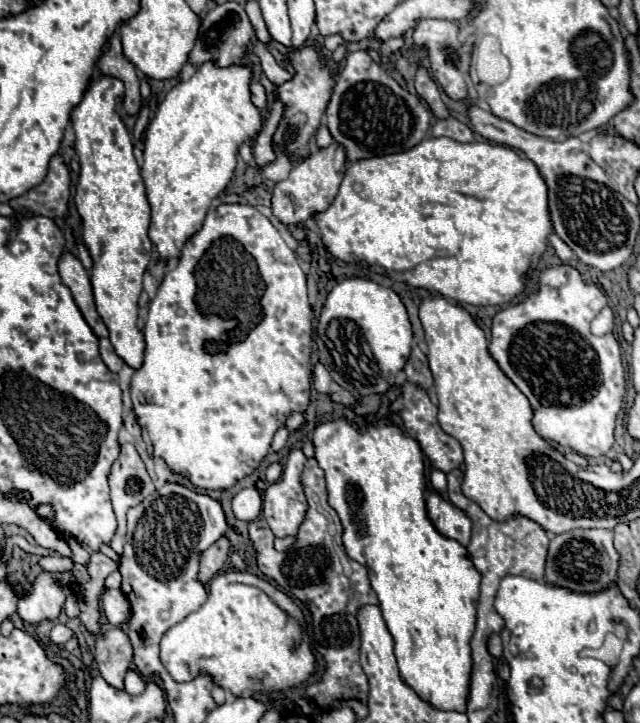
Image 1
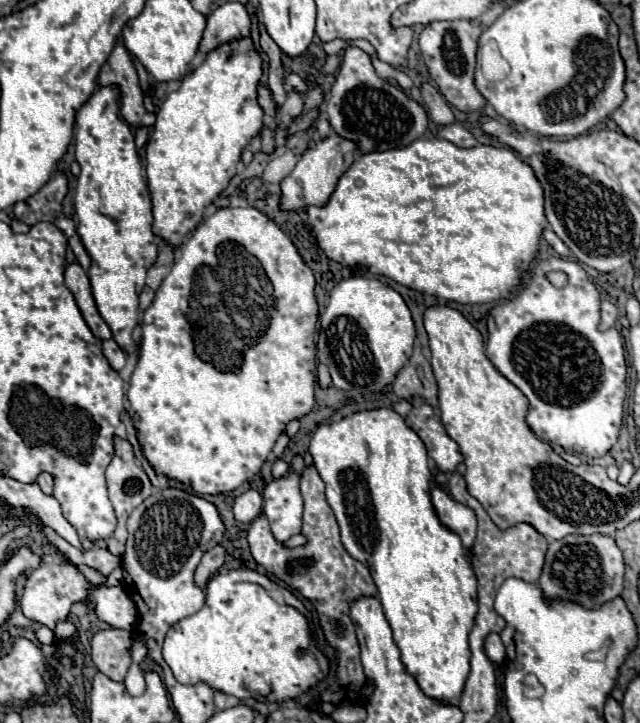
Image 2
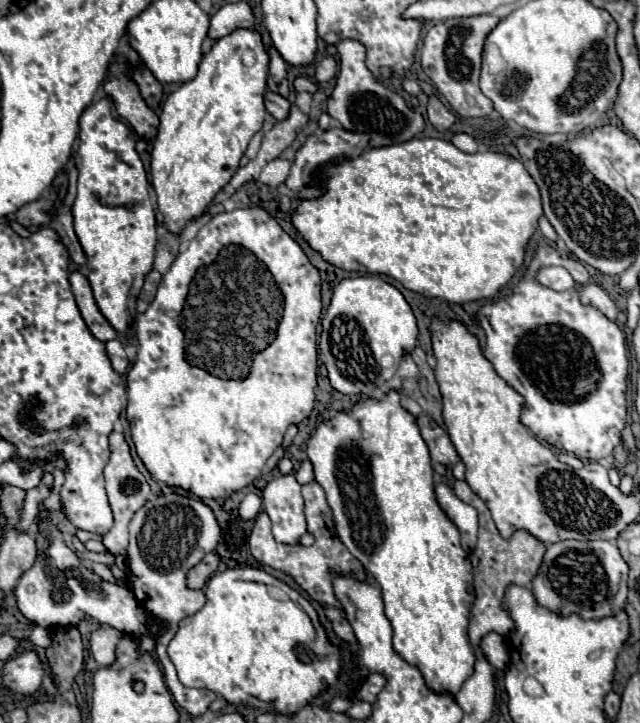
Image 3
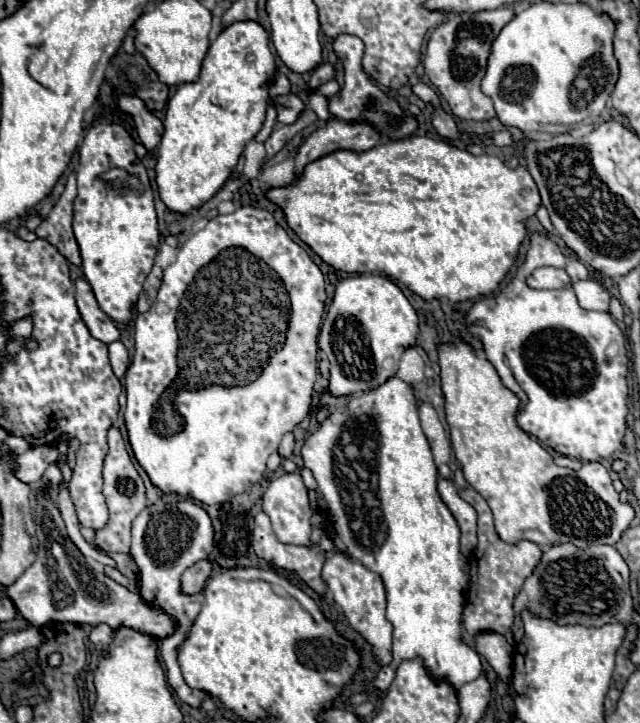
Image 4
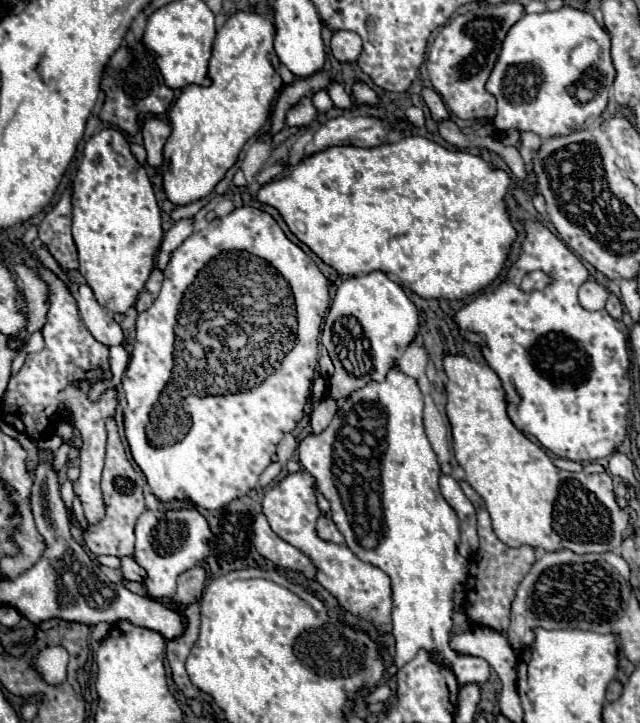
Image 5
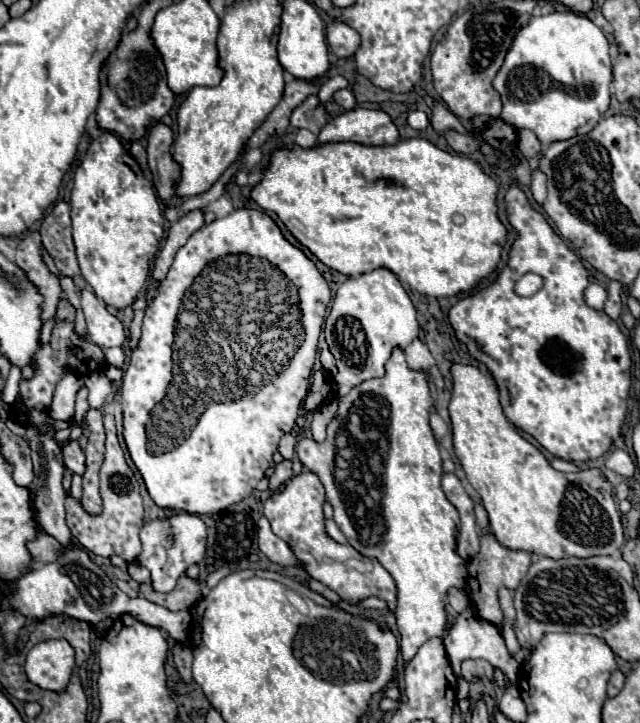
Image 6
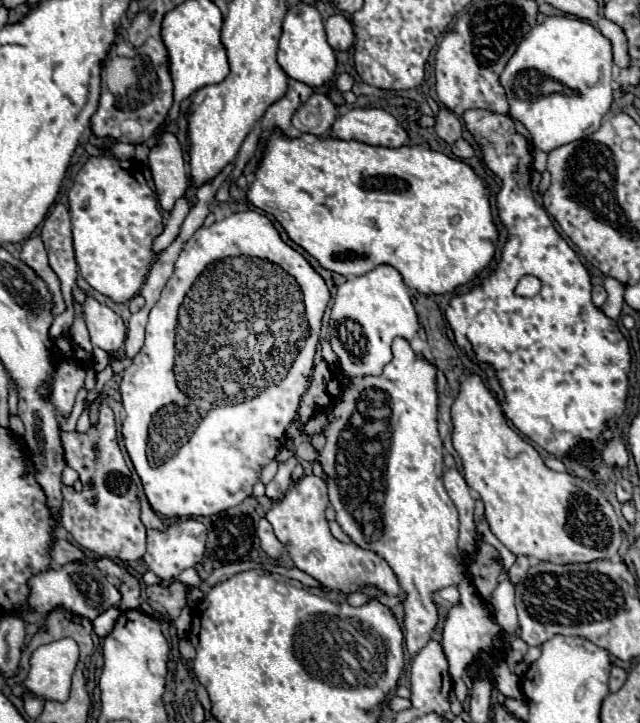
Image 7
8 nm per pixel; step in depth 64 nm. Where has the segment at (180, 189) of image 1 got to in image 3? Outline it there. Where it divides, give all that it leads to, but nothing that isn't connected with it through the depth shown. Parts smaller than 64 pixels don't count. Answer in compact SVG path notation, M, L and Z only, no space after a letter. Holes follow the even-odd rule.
M236 30L214 42L212 50L202 58L198 74L164 102L158 134L152 140L150 178L158 212L168 232L180 234L190 222L200 218L238 170L248 142L264 124L268 62L260 34L256 30ZM246 50L252 50L252 62L242 60Z

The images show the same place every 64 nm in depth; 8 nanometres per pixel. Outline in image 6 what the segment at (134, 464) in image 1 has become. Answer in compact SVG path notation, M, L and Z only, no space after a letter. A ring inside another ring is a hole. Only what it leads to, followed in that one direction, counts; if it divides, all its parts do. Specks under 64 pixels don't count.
M106 414L104 416L104 426L106 426L106 454L104 454L104 464L100 470L100 494L104 500L104 510L98 516L88 516L84 508L72 498L66 496L66 520L68 528L72 528L72 536L92 554L96 556L120 556L126 562L134 562L136 556L140 554L140 524L144 518L144 508L142 508L142 496L140 496L140 484L126 464L124 452L118 444L116 436L116 426L114 426L114 416Z

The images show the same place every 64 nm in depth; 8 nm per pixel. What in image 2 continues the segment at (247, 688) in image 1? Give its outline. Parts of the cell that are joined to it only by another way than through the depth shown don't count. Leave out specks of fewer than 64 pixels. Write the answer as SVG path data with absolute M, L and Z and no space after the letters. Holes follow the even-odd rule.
M239 568L227 573L216 574L216 576L210 578L210 582L206 586L204 608L198 610L196 614L188 616L188 618L184 618L184 620L180 620L178 624L174 624L168 630L168 634L164 638L164 646L162 646L164 662L170 666L174 678L180 684L206 682L216 690L238 696L240 700L253 697L248 690L260 694L262 698L266 696L266 700L270 700L270 702L296 698L328 674L328 662L320 654L320 650L314 646L314 642L310 638L308 622L298 610L302 614L308 614L304 604L290 590L280 588L270 578L266 578L264 574L258 574L258 571ZM264 588L280 592L288 606L274 602L266 594Z

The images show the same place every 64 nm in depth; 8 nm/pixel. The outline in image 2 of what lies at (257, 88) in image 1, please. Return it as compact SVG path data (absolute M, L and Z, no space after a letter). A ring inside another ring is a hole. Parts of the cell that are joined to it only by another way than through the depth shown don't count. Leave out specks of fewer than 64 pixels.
M258 86L258 104L260 108L268 114L268 116L274 116L276 114L276 108L274 108L274 102L272 102L272 94L266 86Z

